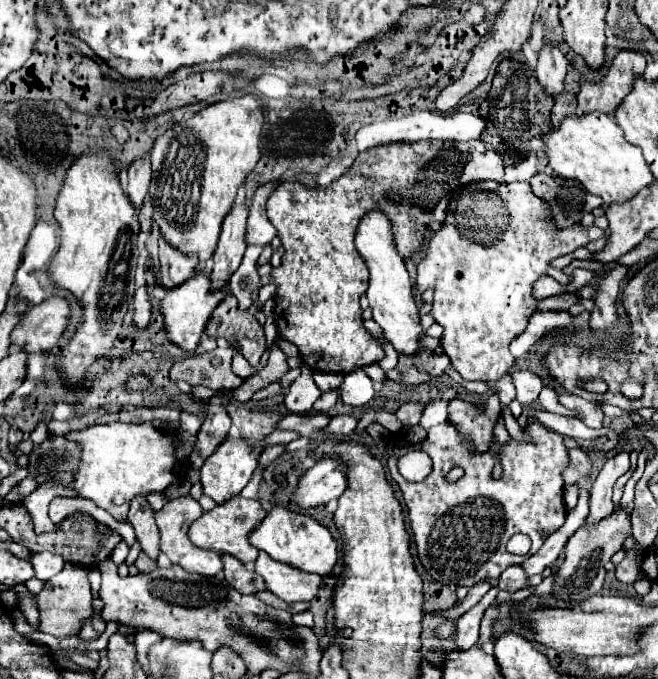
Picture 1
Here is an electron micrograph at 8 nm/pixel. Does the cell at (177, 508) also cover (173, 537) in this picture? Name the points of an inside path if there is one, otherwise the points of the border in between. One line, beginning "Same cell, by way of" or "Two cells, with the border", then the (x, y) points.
Same cell, by way of (169, 523)

